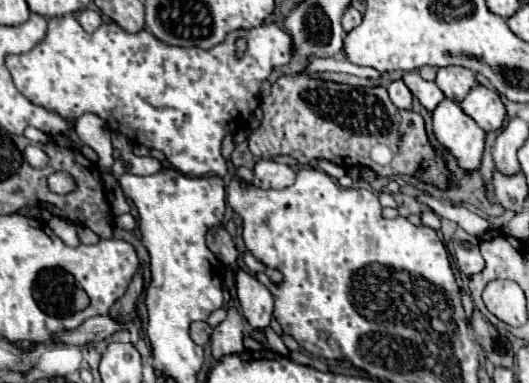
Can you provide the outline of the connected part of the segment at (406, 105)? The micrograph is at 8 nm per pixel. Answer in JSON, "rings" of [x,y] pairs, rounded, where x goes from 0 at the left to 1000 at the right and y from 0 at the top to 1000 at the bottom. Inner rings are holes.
{"rings":[[[760,206],[741,211],[741,217],[733,222],[733,248],[737,248],[741,269],[745,269],[752,285],[775,285],[775,279],[779,279],[779,243],[775,243],[775,232],[764,222]]]}

